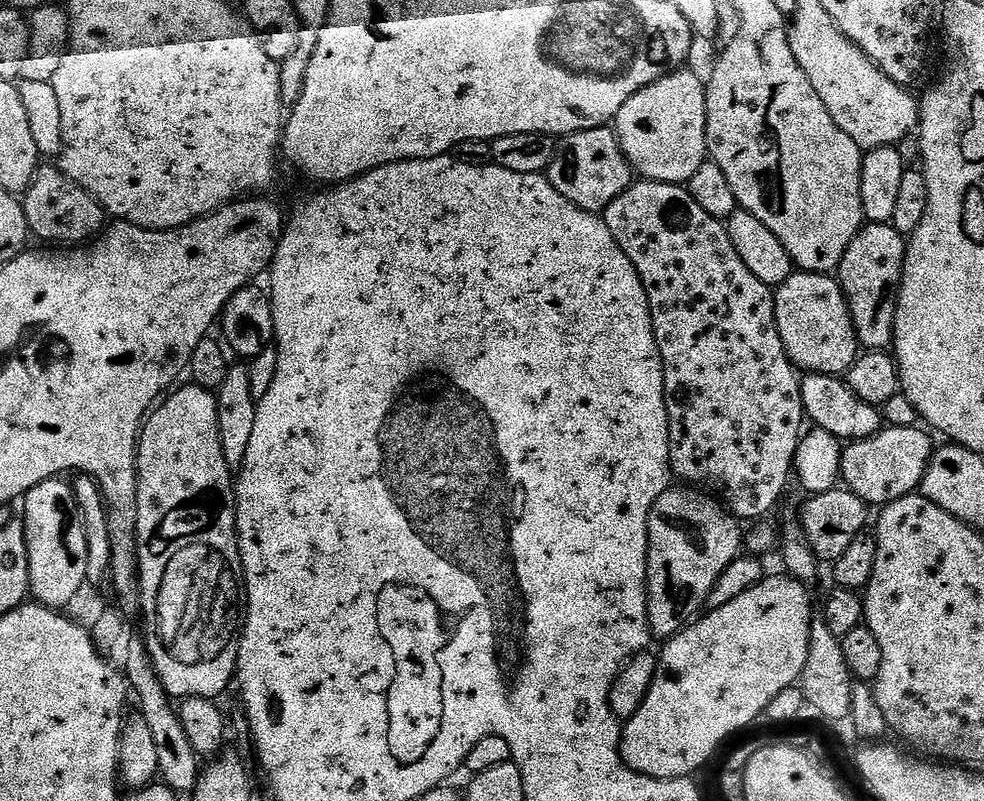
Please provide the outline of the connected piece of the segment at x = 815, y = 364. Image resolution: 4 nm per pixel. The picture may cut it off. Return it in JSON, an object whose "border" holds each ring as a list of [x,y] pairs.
{"border":[[[796,270],[775,289],[774,299],[782,346],[800,372],[834,377],[848,373],[858,355],[858,341],[839,283],[828,274]]]}

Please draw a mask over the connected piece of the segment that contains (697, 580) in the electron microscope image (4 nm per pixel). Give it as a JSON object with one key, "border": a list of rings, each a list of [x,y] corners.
{"border":[[[672,486],[669,487],[667,492],[660,495],[658,502],[654,502],[654,506],[648,515],[648,630],[655,639],[657,636],[657,641],[668,640],[685,627],[684,611],[687,608],[701,607],[700,609],[703,609],[705,607],[710,590],[714,590],[714,582],[718,582],[718,574],[722,574],[722,570],[726,570],[726,566],[730,566],[730,562],[741,553],[742,531],[740,532],[740,527],[742,527],[741,521],[733,516],[719,499],[713,498],[700,490],[689,490],[684,486]]]}

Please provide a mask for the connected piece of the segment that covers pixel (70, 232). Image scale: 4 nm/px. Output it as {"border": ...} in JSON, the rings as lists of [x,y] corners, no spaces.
{"border":[[[37,167],[32,185],[22,196],[29,233],[35,239],[37,236],[38,239],[45,240],[48,243],[45,245],[48,246],[87,245],[93,238],[99,237],[105,227],[106,213],[104,209],[88,191],[79,188],[70,178],[66,178],[59,167],[44,167]]]}

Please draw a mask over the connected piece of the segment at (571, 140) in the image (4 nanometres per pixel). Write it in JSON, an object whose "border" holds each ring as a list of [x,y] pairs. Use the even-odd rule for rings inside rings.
{"border":[[[611,127],[591,128],[585,132],[575,132],[563,137],[557,143],[556,153],[550,162],[548,181],[574,206],[583,212],[603,213],[627,188],[634,183],[632,165],[620,149],[620,139]]]}

